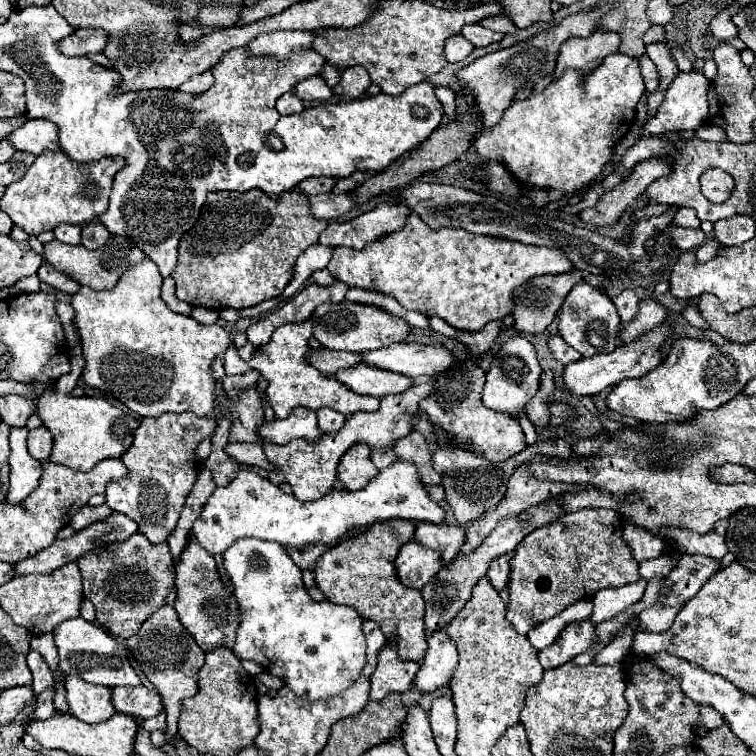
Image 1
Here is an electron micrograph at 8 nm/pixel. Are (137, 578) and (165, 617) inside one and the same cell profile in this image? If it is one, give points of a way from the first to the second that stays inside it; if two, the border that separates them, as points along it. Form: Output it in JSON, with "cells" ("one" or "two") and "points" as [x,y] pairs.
{"cells":"two","points":[[124,642],[129,637],[135,635],[139,627],[157,609],[168,604]]}

